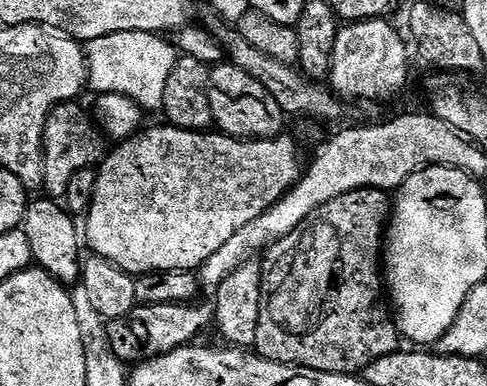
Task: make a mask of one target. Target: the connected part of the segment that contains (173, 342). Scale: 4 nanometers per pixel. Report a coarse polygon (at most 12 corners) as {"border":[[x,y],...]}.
{"border":[[142,303],[107,322],[119,361],[146,363],[214,326],[214,304]]}

